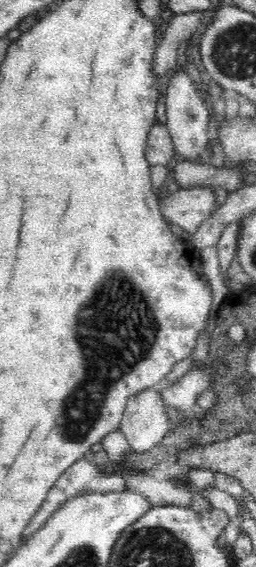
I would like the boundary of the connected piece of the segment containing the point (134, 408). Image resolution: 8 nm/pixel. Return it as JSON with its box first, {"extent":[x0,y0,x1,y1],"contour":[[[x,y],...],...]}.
{"extent":[119,387,173,452],"contour":[[[158,387],[142,389],[128,399],[119,428],[132,452],[150,451],[163,440],[173,420],[167,411]]]}

